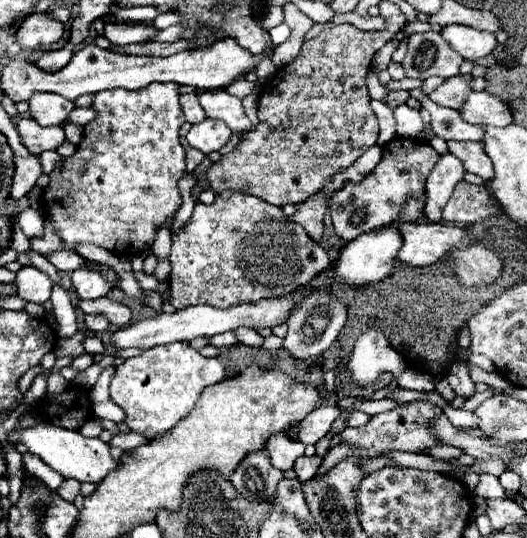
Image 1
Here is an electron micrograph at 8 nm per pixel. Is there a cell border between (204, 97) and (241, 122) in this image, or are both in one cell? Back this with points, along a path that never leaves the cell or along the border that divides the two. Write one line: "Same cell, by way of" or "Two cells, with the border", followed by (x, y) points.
Same cell, by way of (221, 113)

